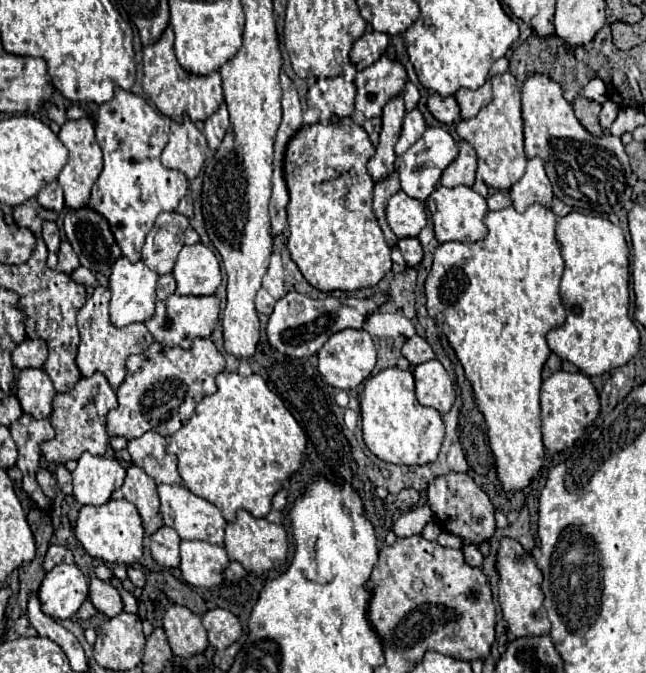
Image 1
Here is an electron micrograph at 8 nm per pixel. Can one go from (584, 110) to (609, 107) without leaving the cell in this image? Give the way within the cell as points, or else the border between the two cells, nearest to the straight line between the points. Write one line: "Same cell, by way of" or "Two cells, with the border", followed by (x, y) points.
Two cells, with the border (602, 105), (602, 109), (599, 115), (599, 121), (605, 133)

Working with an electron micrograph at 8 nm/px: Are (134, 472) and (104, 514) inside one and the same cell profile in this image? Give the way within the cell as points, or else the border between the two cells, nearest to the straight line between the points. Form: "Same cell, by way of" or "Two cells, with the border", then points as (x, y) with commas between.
Two cells, with the border (112, 498), (118, 500), (125, 499), (125, 501), (129, 501), (129, 503), (133, 503), (137, 507), (141, 514), (147, 537)

